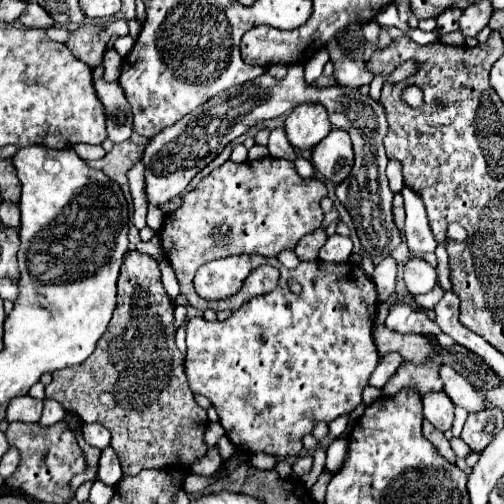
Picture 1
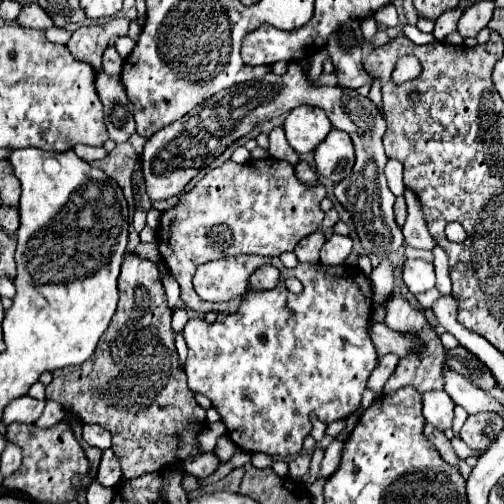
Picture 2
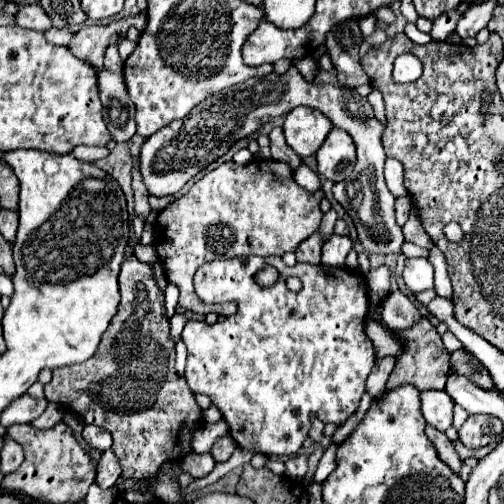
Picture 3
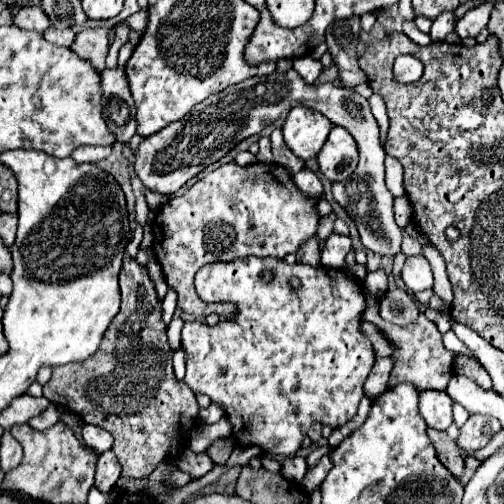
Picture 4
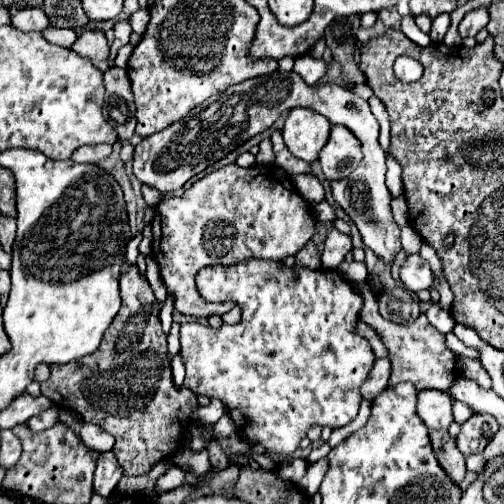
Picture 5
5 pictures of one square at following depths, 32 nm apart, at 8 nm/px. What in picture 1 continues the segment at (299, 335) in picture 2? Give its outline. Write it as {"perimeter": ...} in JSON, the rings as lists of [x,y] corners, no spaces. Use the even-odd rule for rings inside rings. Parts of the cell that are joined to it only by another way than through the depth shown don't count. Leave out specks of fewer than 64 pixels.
{"perimeter":[[[228,256],[228,258],[222,258],[222,260],[212,260],[204,266],[198,268],[196,272],[196,278],[194,278],[194,288],[196,292],[206,298],[206,300],[220,300],[220,298],[228,298],[232,294],[236,294],[236,285],[244,282],[244,278],[258,266],[262,264],[270,264],[274,268],[280,270],[280,282],[278,286],[274,288],[274,292],[268,292],[264,296],[256,296],[252,298],[250,302],[244,302],[242,308],[236,310],[230,318],[226,320],[214,320],[214,322],[208,322],[200,316],[192,318],[188,322],[188,328],[186,328],[186,346],[188,346],[188,352],[186,352],[186,376],[188,376],[188,384],[192,388],[194,394],[204,394],[212,406],[216,408],[218,416],[220,416],[220,424],[224,426],[226,430],[226,436],[236,444],[236,448],[244,454],[256,454],[256,452],[264,452],[264,454],[270,454],[270,456],[298,456],[300,450],[302,450],[302,438],[306,434],[310,434],[316,426],[316,422],[324,420],[324,422],[332,422],[334,418],[346,414],[346,412],[352,412],[360,402],[362,402],[362,390],[364,386],[368,384],[368,378],[370,374],[374,372],[376,364],[378,364],[378,356],[376,356],[376,344],[374,344],[374,324],[376,324],[376,308],[378,308],[378,292],[376,292],[376,284],[372,282],[370,276],[364,274],[364,270],[354,264],[354,262],[346,262],[346,264],[334,264],[334,262],[300,262],[294,270],[288,270],[284,268],[276,258],[266,258],[266,256]],[[290,280],[296,280],[302,284],[302,292],[300,294],[294,294],[290,290]]]}

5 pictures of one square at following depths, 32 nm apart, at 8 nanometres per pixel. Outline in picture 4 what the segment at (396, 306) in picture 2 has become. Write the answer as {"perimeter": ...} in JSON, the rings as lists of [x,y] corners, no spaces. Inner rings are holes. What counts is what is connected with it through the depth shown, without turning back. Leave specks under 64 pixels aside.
{"perimeter":[[[388,290],[384,298],[380,300],[380,316],[396,326],[408,326],[416,322],[420,310],[416,308],[416,302],[412,296],[408,296],[402,290]]]}

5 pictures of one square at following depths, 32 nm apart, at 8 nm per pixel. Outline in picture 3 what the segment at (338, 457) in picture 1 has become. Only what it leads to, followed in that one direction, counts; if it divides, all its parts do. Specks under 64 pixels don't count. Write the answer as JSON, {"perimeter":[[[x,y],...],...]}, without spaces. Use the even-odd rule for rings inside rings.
{"perimeter":[[[330,444],[328,448],[326,448],[326,452],[324,452],[324,456],[322,456],[322,460],[320,460],[320,464],[318,464],[318,470],[316,470],[316,474],[314,474],[314,482],[324,482],[328,476],[330,476],[330,472],[336,468],[336,450],[338,450],[338,446],[340,444]]]}

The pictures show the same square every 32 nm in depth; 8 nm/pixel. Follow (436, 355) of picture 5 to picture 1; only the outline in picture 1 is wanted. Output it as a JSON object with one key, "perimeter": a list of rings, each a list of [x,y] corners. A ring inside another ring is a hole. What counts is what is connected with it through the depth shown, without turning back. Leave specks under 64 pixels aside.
{"perimeter":[[[404,362],[396,376],[388,380],[382,388],[384,396],[396,396],[400,390],[416,390],[420,396],[442,390],[442,380],[438,378],[440,362],[426,362],[422,366],[414,366],[412,362]]]}

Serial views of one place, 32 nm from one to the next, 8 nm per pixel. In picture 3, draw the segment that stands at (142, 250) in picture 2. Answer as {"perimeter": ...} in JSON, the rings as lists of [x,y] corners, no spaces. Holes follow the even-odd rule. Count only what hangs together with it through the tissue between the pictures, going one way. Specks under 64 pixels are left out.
{"perimeter":[[[138,244],[134,248],[134,254],[138,256],[138,260],[144,260],[144,262],[156,262],[158,260],[158,254],[156,254],[156,248],[154,244]]]}

